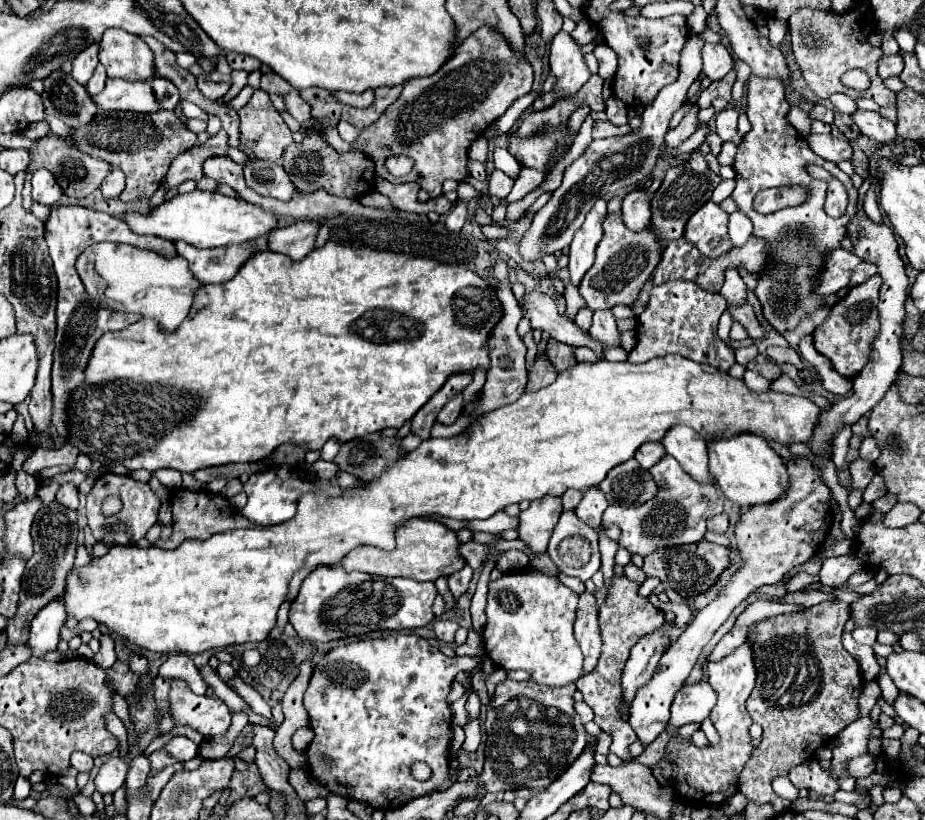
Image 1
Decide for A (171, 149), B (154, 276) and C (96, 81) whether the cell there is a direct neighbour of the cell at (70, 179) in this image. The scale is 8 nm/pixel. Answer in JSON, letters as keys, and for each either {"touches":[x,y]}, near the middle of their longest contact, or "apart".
{"A":{"touches":[87,153]},"B":"apart","C":"apart"}

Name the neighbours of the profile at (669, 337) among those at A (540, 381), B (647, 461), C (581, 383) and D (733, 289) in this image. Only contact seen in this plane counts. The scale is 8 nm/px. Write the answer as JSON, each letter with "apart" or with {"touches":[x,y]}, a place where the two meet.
{"A":"apart","B":"apart","C":{"touches":[682,356]},"D":{"touches":[724,298]}}

